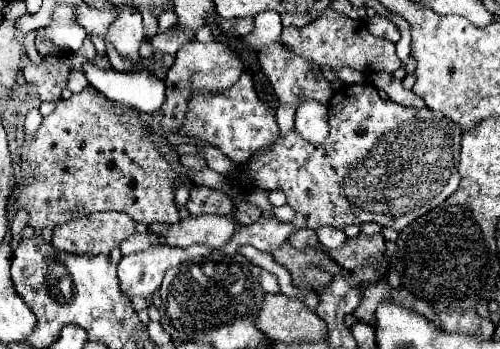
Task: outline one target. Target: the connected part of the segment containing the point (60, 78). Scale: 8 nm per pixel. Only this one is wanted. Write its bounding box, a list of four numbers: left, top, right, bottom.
[23,38,97,102]

